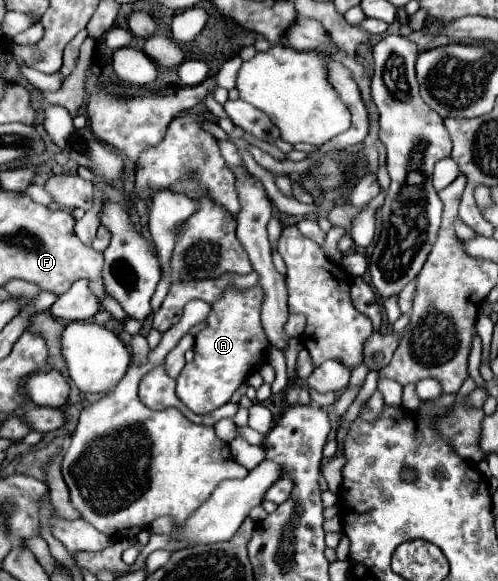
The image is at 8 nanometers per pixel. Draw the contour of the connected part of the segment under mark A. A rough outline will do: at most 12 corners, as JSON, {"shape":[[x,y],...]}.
{"shape":[[259,286],[227,288],[195,338],[177,396],[227,404],[267,354]]}

